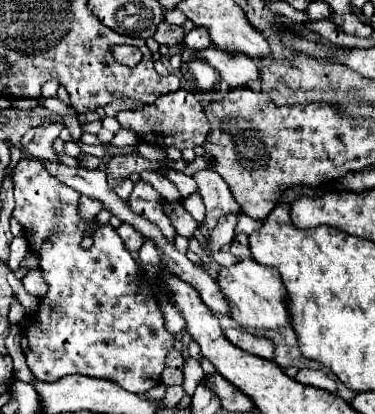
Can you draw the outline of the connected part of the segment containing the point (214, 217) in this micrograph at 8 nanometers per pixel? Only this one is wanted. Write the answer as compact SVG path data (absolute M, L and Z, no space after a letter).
M201 170L193 176L199 184L199 194L205 202L205 208L207 208L207 214L205 214L205 220L201 222L207 230L213 230L213 226L217 224L217 220L223 216L223 214L229 214L229 212L235 212L235 214L241 214L233 194L229 194L229 188L225 186L225 180L213 172L213 170Z

